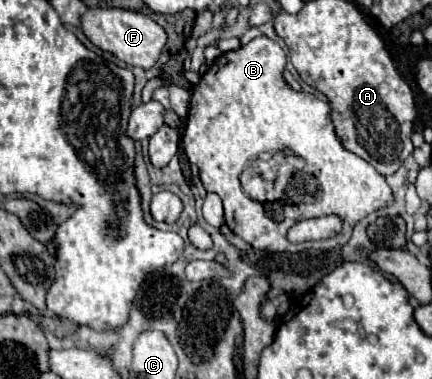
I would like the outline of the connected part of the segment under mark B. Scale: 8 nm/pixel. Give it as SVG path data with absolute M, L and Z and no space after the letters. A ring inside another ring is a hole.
M267 36L253 38L249 44L245 44L241 48L221 54L209 66L209 70L203 74L201 82L193 90L189 116L187 116L187 128L185 128L185 136L183 136L183 148L185 148L189 162L199 168L201 182L203 182L205 190L219 194L219 198L223 200L227 228L233 234L237 234L239 238L243 238L245 242L249 242L253 248L263 250L263 252L289 252L291 244L285 238L287 230L299 220L319 218L319 216L327 216L327 214L337 214L343 220L341 234L337 234L337 238L329 240L329 248L337 248L349 240L353 226L361 218L365 218L367 214L371 214L379 208L393 204L393 194L391 194L391 188L385 182L385 178L369 162L365 162L357 154L343 148L341 140L335 134L333 122L331 122L331 106L327 102L315 98L313 94L291 90L291 86L283 78L285 62L287 60L285 60L283 48L277 42L269 40ZM281 150L291 150L295 156L305 160L305 164L309 168L319 168L317 184L321 190L317 192L313 202L303 202L301 210L297 210L295 216L285 216L281 222L275 222L265 214L261 202L253 200L251 196L247 196L243 192L239 176L241 176L243 166L249 160L253 160L261 154L275 154Z

